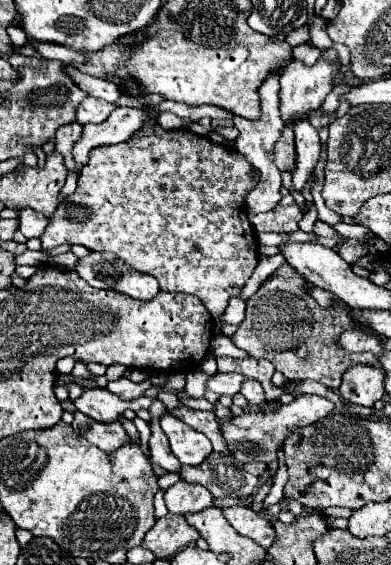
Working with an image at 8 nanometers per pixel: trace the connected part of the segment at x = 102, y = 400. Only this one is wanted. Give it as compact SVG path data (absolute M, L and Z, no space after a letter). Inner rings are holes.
M85 388L83 394L75 400L75 408L79 412L85 412L87 416L91 416L93 420L111 422L111 420L117 420L117 416L123 414L123 410L127 410L127 408L131 408L135 412L141 408L149 408L153 400L157 400L157 396L153 396L153 398L141 396L137 400L125 402L119 396L111 394L107 388Z

